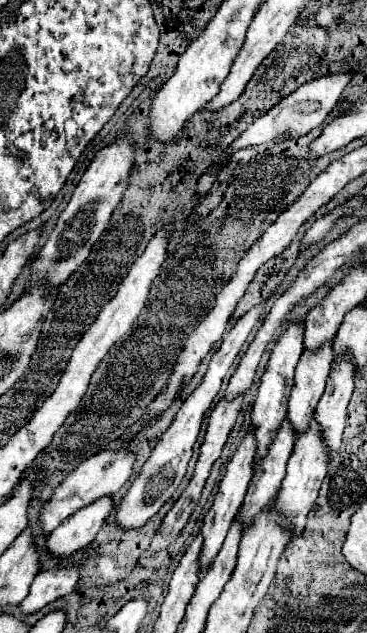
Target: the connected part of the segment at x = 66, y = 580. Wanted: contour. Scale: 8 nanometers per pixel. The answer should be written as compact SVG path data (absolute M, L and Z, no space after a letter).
M59 566L51 570L41 570L31 584L31 592L21 602L23 614L37 612L45 604L71 594L79 580L79 574L81 574L79 566Z

